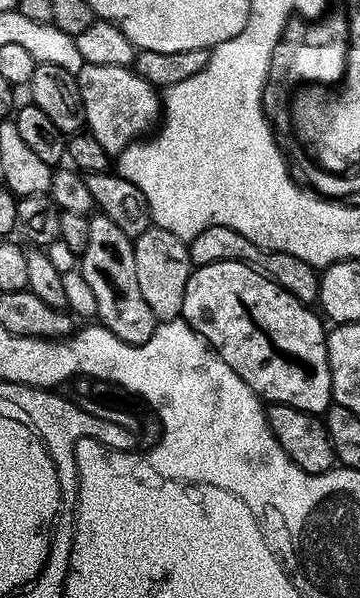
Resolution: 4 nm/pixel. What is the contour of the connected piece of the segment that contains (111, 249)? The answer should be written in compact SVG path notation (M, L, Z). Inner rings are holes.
M96 211L88 217L90 239L86 251L79 254L78 268L94 291L96 317L118 339L131 345L145 345L158 324L138 287L138 270L134 268L133 238L127 237L109 217Z

